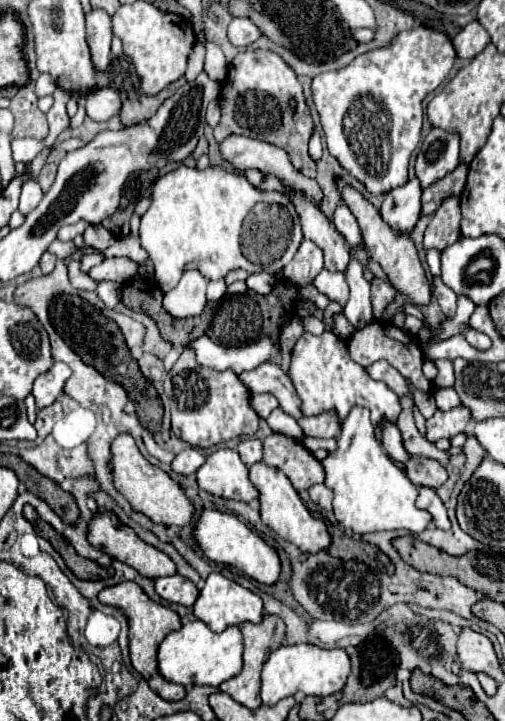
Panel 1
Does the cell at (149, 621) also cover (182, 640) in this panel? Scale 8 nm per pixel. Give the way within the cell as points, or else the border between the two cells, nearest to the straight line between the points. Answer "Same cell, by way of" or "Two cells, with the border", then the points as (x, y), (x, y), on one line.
Two cells, with the border (183, 625), (180, 630), (170, 632), (162, 640), (157, 649), (157, 665), (160, 674), (166, 680), (182, 684), (182, 686), (188, 688)

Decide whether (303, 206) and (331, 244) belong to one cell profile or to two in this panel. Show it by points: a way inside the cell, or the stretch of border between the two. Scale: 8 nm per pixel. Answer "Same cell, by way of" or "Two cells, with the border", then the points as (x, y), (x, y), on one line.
Same cell, by way of (315, 224)

